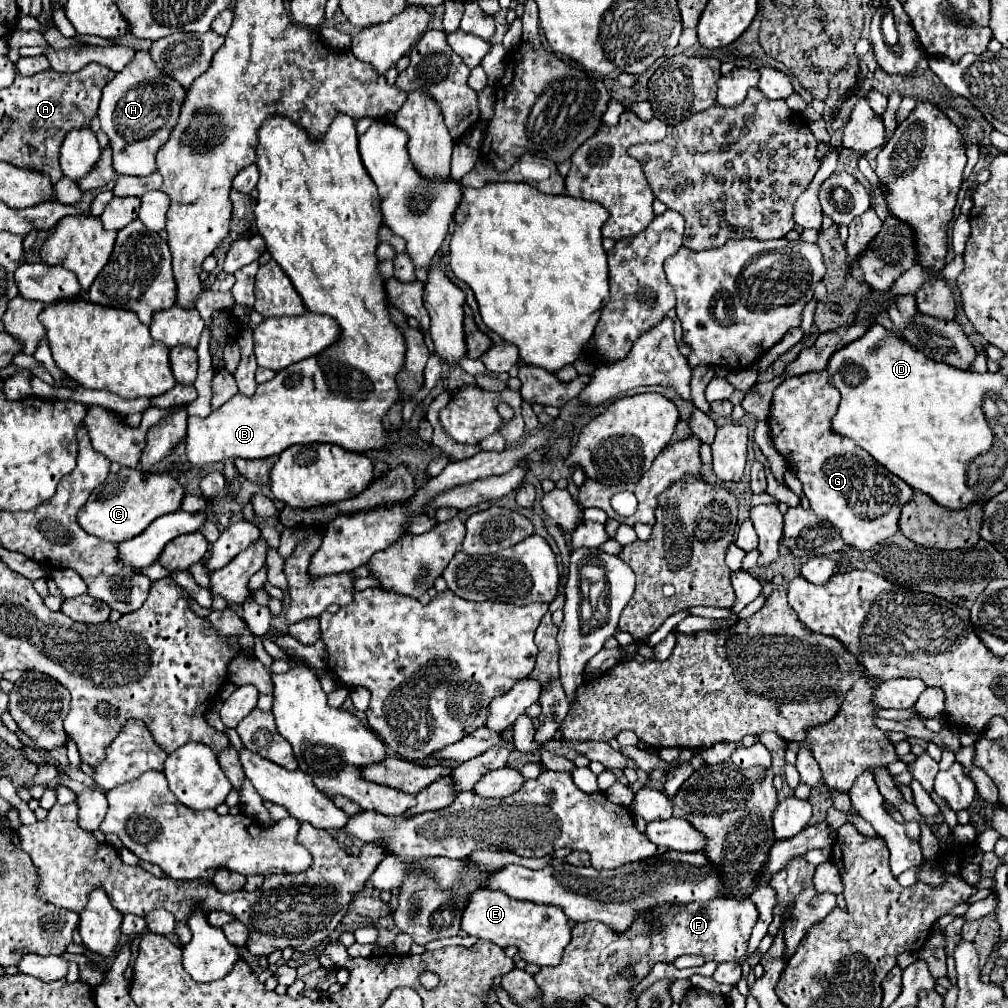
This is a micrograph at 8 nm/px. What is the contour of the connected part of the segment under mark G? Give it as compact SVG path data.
M827 371L787 377L775 389L769 427L777 451L789 461L789 467L803 483L803 493L811 509L821 519L833 523L847 545L865 551L899 531L899 513L913 497L913 489L883 465L879 467L879 463L867 451L863 453L853 439L831 429L831 419L837 413L840 400L839 391L829 383Z

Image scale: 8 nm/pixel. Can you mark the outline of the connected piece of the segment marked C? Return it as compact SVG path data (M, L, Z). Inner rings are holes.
M121 467L119 473L109 473L109 477L89 495L87 503L77 513L77 521L89 535L111 543L121 543L141 535L157 517L177 511L183 497L185 489L167 473L145 475L139 469Z

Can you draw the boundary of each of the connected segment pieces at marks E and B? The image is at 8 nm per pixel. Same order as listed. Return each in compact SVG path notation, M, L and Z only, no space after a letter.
M479 889L471 895L469 905L463 913L461 929L467 935L475 935L479 939L489 939L503 949L509 945L515 945L519 949L519 955L523 961L535 963L539 967L557 965L563 957L563 949L571 941L569 919L561 911L561 907L517 901L517 899L511 899L507 893L493 891L493 889Z
M337 115L327 131L327 135L321 139L321 141L311 141L309 135L295 123L291 123L289 119L285 117L269 117L267 123L261 127L259 131L259 145L257 145L257 167L259 167L259 183L257 183L257 207L255 207L255 217L257 217L257 227L259 227L259 233L263 235L265 243L267 243L267 251L271 253L271 257L281 265L281 269L287 273L287 277L291 279L293 287L297 289L297 293L301 295L303 303L307 305L307 311L311 313L325 313L329 317L333 317L341 329L341 335L339 335L339 341L335 341L331 347L327 347L325 351L321 351L319 355L315 357L309 357L309 359L303 359L295 365L289 365L287 369L281 369L277 371L277 375L259 385L255 395L253 397L245 397L241 393L237 393L235 397L231 397L223 407L219 407L217 411L213 411L209 417L201 419L201 417L189 417L189 423L187 423L187 437L185 437L185 443L187 443L187 459L197 465L197 467L203 467L203 465L213 465L217 461L225 461L225 459L263 459L263 457L271 457L271 455L279 455L283 453L287 447L291 445L299 445L299 443L333 443L333 445L339 445L347 451L355 451L355 453L367 453L367 451L381 451L381 449L389 449L395 445L395 439L393 439L393 431L395 429L387 429L383 419L387 417L389 409L393 407L393 403L401 401L401 391L397 387L397 375L399 371L403 369L405 365L405 337L403 337L403 331L391 321L391 315L389 315L389 299L387 299L387 293L385 293L385 281L377 269L377 255L375 255L375 249L379 245L379 229L383 225L383 219L381 219L381 209L379 209L379 195L377 195L377 187L375 183L369 179L369 173L365 171L361 159L359 159L359 149L357 149L357 131L355 131L355 121L347 115Z

